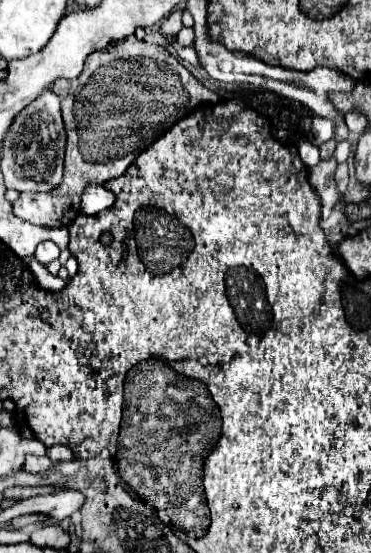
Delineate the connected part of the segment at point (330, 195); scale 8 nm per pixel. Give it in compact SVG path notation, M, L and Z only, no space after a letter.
M335 157L319 161L315 167L309 169L309 183L315 187L315 191L321 199L321 219L327 219L331 215L333 207L341 199L341 193L335 183L335 169L337 169Z

